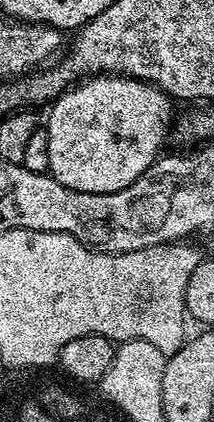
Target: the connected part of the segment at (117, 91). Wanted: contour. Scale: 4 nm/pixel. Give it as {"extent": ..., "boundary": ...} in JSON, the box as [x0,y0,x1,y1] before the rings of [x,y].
{"extent":[46,75,174,193],"boundary":[[[94,75],[91,79],[77,82],[69,87],[63,95],[58,96],[49,110],[52,112],[48,115],[46,130],[48,152],[50,153],[50,165],[48,166],[50,174],[58,181],[62,181],[62,185],[66,185],[66,189],[78,189],[78,193],[118,193],[118,189],[126,189],[131,183],[138,181],[138,177],[142,177],[142,173],[146,173],[146,169],[150,169],[161,152],[165,150],[164,142],[167,141],[168,135],[170,139],[170,128],[174,123],[172,106],[174,103],[170,96],[152,83],[144,83],[140,79],[128,79],[124,75]]]}

